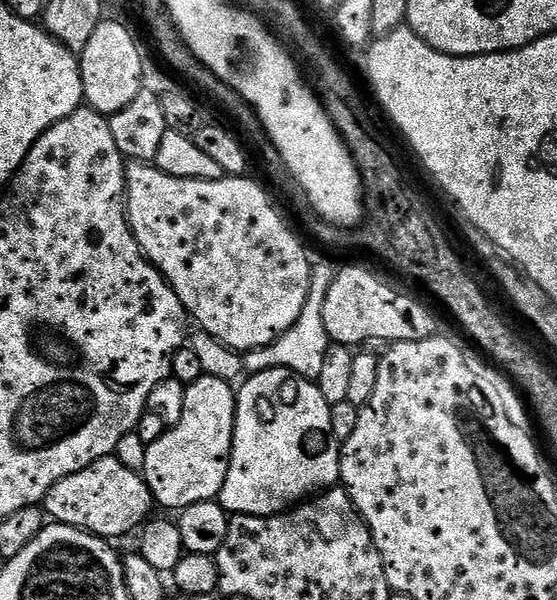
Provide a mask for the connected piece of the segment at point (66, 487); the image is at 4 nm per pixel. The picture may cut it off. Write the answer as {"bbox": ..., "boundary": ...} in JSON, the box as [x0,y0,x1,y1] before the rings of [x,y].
{"bbox":[42,454,154,541],"boundary":[[[111,454],[86,465],[86,469],[70,477],[62,477],[62,481],[55,483],[50,493],[46,493],[42,507],[49,520],[117,541],[136,526],[137,530],[153,514],[154,500],[143,474],[122,465],[122,461]]]}

